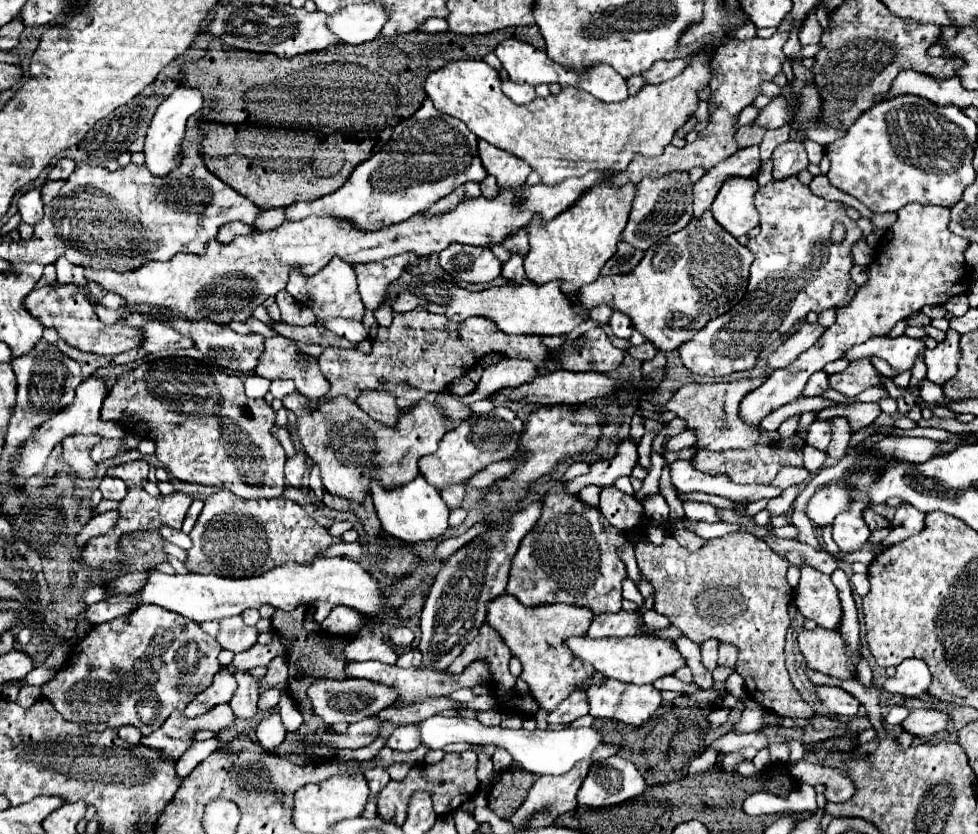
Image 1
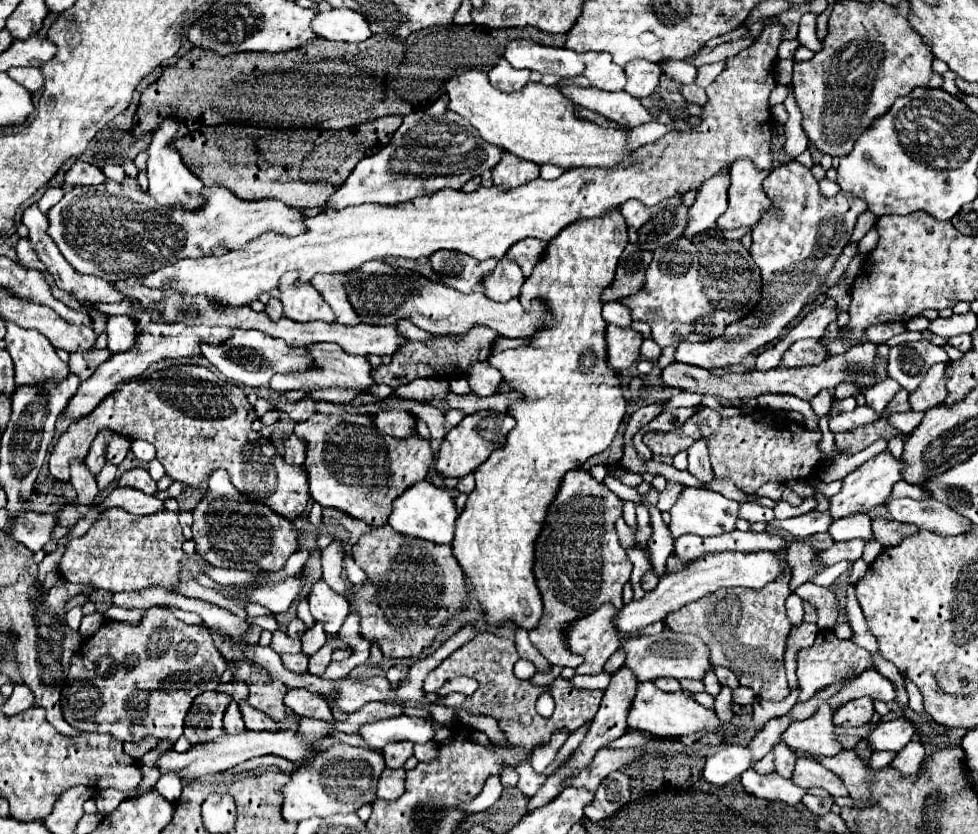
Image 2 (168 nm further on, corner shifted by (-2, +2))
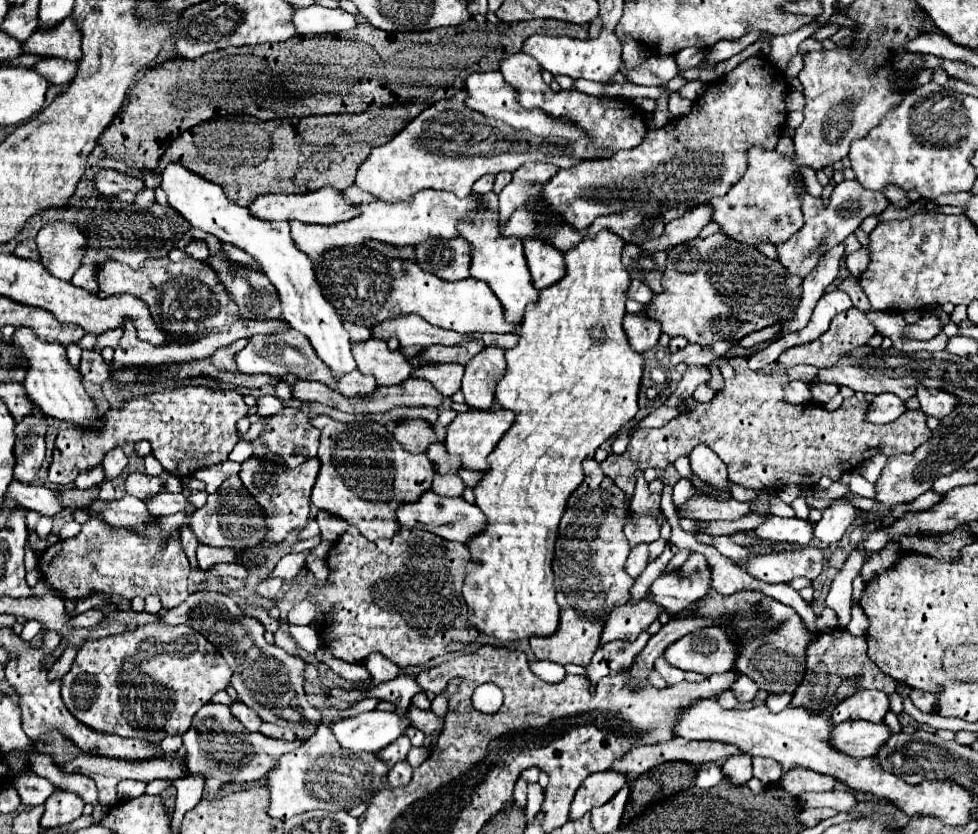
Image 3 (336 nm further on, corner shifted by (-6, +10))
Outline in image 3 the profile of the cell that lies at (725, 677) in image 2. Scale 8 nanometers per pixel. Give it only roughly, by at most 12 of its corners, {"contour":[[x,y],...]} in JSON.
{"contour":[[739,673],[733,685],[737,701],[755,701],[759,687]]}

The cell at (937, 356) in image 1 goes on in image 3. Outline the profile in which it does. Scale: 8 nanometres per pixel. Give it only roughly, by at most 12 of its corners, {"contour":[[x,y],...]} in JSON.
{"contour":[[917,389],[921,409],[945,419],[957,405],[953,395],[937,389]]}

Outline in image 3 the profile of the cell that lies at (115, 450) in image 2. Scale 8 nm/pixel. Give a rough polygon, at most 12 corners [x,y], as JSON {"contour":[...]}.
{"contour":[[121,447],[105,455],[105,479],[115,479],[127,467]]}

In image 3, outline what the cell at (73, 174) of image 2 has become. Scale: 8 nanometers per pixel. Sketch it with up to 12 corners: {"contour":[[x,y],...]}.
{"contour":[[101,171],[95,187],[109,197],[121,191],[139,193],[141,179],[117,171]]}

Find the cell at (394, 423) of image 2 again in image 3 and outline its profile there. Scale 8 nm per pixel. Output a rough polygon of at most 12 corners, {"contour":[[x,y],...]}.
{"contour":[[421,419],[399,423],[393,437],[411,453],[443,441]]}

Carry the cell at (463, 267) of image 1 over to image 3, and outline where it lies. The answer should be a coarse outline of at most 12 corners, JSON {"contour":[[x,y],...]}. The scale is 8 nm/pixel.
{"contour":[[431,237],[415,263],[443,281],[469,277],[469,243]]}

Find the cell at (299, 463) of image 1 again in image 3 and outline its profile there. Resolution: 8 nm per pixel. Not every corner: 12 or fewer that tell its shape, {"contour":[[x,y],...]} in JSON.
{"contour":[[295,407],[271,415],[261,439],[285,467],[315,457],[319,431]]}

